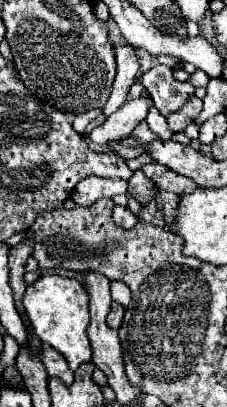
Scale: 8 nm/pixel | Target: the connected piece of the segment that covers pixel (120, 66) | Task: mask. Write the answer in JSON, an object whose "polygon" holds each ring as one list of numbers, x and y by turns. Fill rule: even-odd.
{"polygon":[[119,45,115,47,115,57,117,57,117,75,113,81,113,91,109,95,109,101,105,103,103,113,111,115,115,109,119,109,129,93,129,87,133,85,133,79,139,75,139,63,137,63,137,55,131,47,127,45]]}

